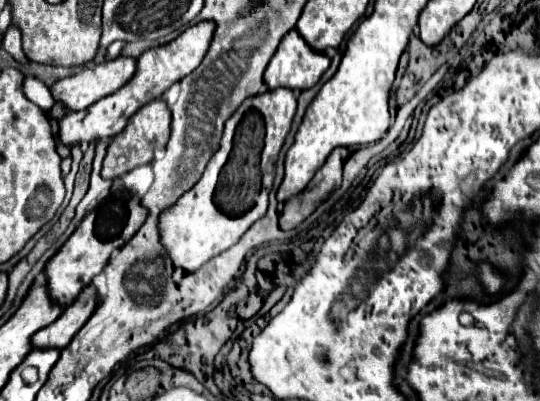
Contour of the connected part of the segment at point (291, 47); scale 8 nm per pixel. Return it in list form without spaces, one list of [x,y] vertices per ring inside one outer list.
[[[290,30],[264,72],[268,88],[306,90],[312,88],[330,66],[330,58],[306,44],[298,30]]]

